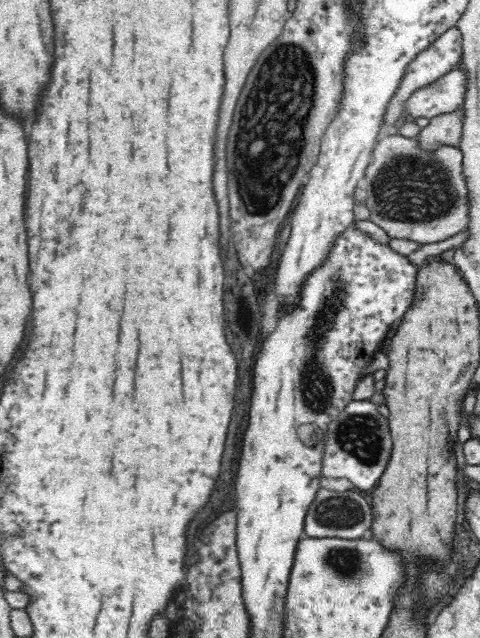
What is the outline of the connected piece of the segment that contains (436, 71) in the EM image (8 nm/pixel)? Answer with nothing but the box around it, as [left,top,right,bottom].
[379,26,462,137]

